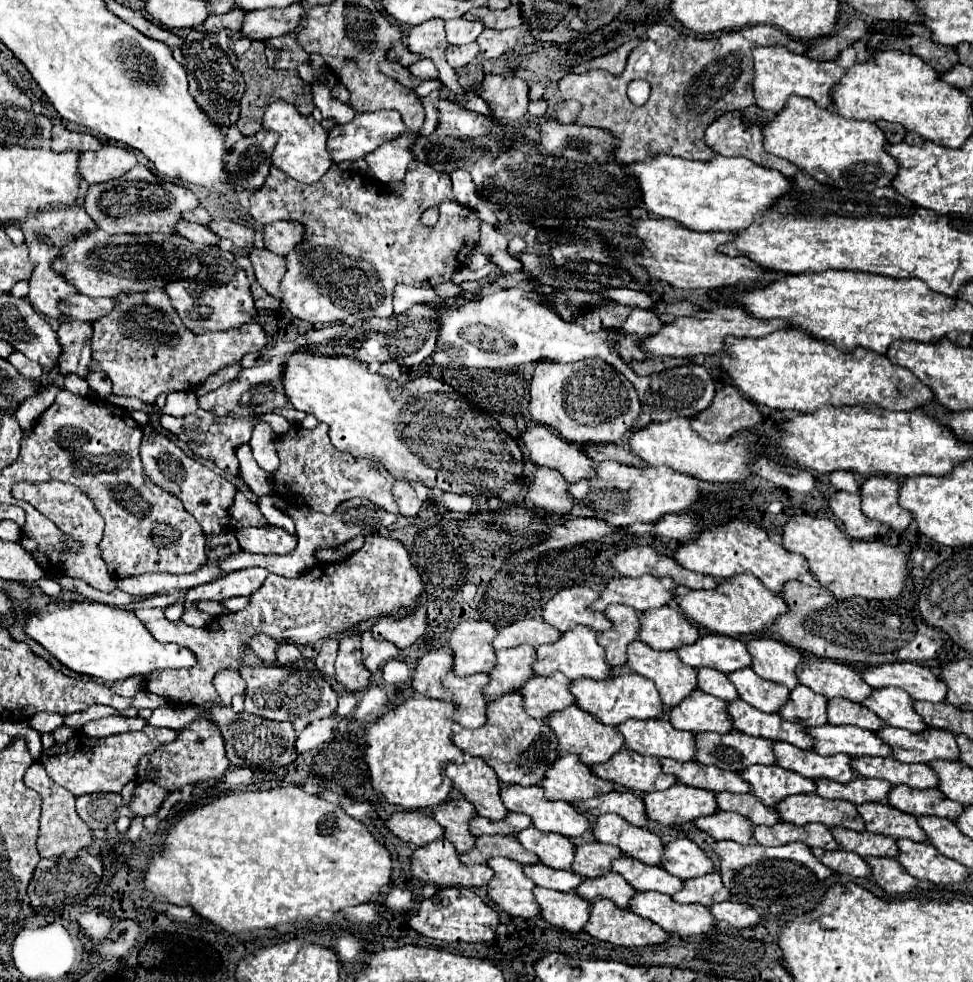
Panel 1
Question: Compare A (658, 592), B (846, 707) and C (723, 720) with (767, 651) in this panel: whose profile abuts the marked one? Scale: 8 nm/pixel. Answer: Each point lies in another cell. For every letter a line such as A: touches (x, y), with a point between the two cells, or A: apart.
A: apart
B: apart
C: apart

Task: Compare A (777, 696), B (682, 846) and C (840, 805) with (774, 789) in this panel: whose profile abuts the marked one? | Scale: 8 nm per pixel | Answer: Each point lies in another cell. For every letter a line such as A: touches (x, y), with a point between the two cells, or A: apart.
A: apart
B: apart
C: touches (793, 794)

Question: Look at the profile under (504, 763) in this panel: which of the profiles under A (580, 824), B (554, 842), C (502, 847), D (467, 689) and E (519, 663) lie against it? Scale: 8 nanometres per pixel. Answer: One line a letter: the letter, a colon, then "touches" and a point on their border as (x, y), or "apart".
A: touches (521, 784)
B: apart
C: apart
D: touches (480, 726)
E: touches (504, 694)

